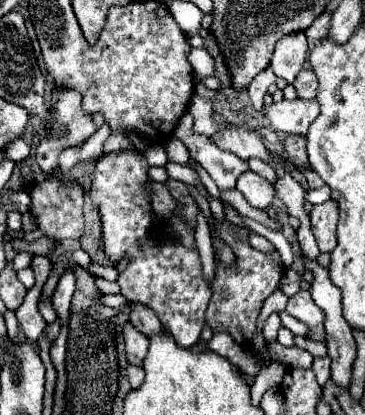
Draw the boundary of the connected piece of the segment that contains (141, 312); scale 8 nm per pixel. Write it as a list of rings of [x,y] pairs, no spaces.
[[[137,304],[131,306],[131,324],[145,336],[153,336],[153,334],[163,332],[159,318],[147,306],[137,306]]]

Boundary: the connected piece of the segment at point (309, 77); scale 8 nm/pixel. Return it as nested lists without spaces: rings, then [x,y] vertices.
[[[301,70],[297,80],[293,82],[299,98],[303,100],[315,100],[317,98],[317,88],[319,88],[319,82],[317,82],[317,76],[313,70]]]

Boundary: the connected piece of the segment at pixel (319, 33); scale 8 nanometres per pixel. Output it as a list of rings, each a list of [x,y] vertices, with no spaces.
[[[323,12],[323,14],[319,16],[319,20],[317,20],[311,28],[305,30],[305,36],[307,36],[307,38],[315,38],[315,40],[323,40],[323,38],[327,36],[327,26],[329,26],[329,22],[331,22],[331,14],[329,14],[329,12]]]

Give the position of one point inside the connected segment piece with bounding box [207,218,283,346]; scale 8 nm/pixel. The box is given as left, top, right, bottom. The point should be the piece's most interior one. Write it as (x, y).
(239, 291)

